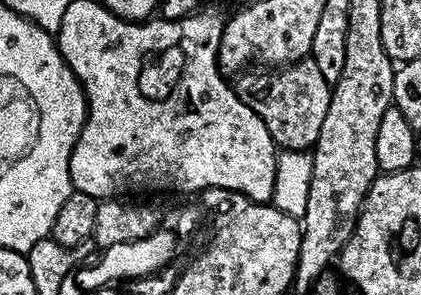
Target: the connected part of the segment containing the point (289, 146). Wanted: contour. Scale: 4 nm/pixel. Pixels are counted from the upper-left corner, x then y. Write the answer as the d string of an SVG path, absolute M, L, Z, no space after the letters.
M305 58L275 70L252 71L245 70L235 77L236 96L262 118L272 141L290 152L315 148L318 130L322 130L322 121L326 119L326 110L330 110L332 97L332 85L322 78L322 70L318 70L311 58Z

